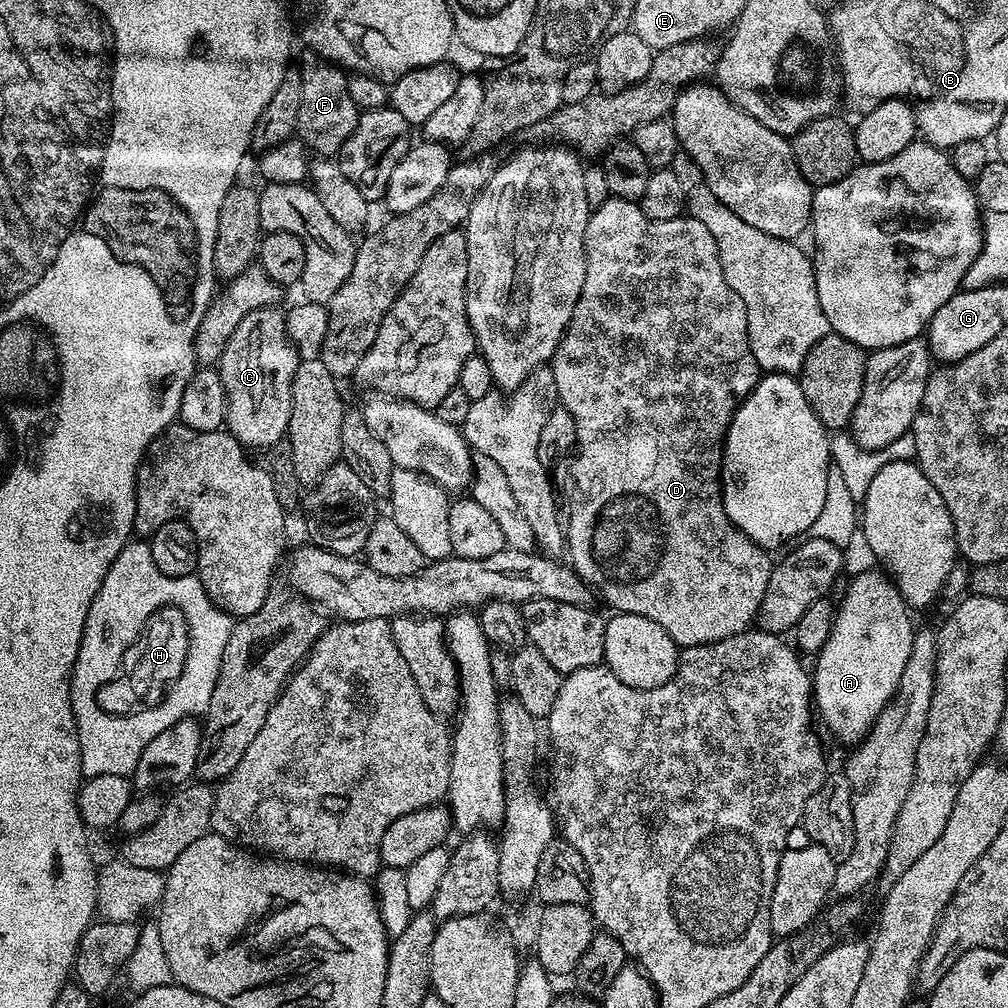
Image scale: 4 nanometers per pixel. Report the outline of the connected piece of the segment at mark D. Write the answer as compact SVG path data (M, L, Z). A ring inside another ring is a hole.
M609 196L606 202L591 209L584 235L584 257L586 278L582 282L582 294L578 294L574 314L550 361L557 401L570 410L576 427L574 448L577 452L572 464L572 489L568 492L568 520L566 516L566 556L570 566L612 610L638 614L650 618L650 622L658 622L658 626L662 626L681 649L713 644L749 631L768 589L774 560L730 522L720 494L720 463L724 460L724 435L736 407L752 393L762 369L757 366L750 350L746 306L742 306L742 298L730 290L730 282L726 282L726 274L722 274L718 242L714 242L710 230L692 216L666 222L648 220L637 201Z

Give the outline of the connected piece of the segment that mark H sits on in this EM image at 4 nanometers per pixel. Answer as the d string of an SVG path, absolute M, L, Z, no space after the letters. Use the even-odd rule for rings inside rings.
M172 605L157 608L148 616L139 638L127 648L115 679L96 691L96 704L104 713L124 716L140 705L151 706L159 703L167 688L180 676L187 653L188 623L180 608Z

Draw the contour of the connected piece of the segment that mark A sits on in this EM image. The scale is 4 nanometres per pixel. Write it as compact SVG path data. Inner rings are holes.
M871 570L858 573L849 580L836 610L834 630L830 630L830 638L826 638L826 646L822 646L822 650L815 653L816 672L814 668L811 678L814 706L819 717L821 714L828 723L829 730L842 743L855 746L871 730L878 714L882 714L886 705L895 698L902 682L902 670L906 670L906 662L914 646L917 629L912 628L912 620L908 617L910 609L904 601L904 595L897 590L895 584L883 571Z

